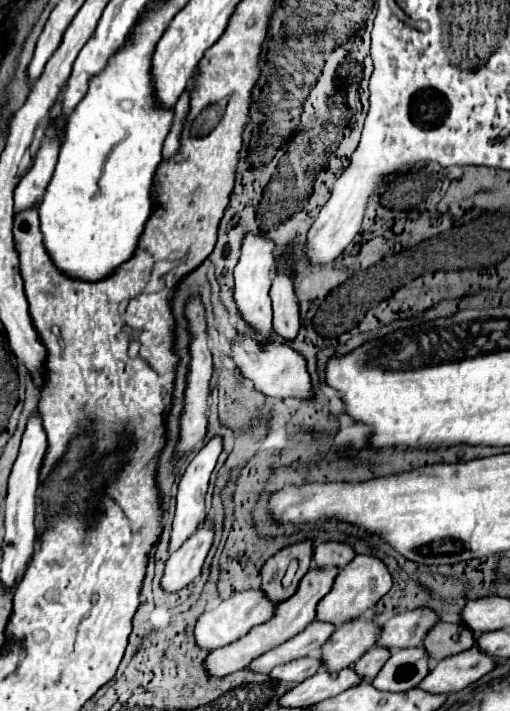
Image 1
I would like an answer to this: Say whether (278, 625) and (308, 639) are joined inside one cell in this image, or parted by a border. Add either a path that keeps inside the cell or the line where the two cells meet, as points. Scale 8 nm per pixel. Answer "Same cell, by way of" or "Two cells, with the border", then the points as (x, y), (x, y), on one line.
Two cells, with the border (247, 669), (247, 666), (255, 658), (272, 650), (275, 646), (283, 644), (289, 638), (293, 638), (293, 636), (305, 630), (316, 619)

